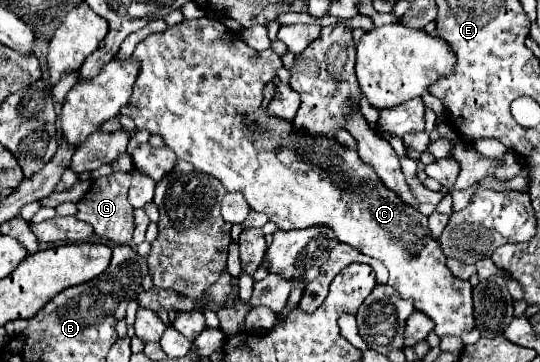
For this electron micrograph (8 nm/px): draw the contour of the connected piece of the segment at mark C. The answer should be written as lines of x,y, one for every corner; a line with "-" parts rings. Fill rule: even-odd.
203,17
203,19
193,19
193,21
183,21
179,25
173,25
169,27
165,33
159,33
159,35
149,35
147,39
143,39
135,53
133,53
133,59
137,59
141,63
141,73
139,73
133,93
131,95
130,102
121,109
121,115
127,115
135,121
137,129
145,129
149,133
159,133
163,139
165,139
165,145
179,157
179,159
185,159
189,163
195,165
195,169
203,171
203,173
209,173
213,175
215,179
219,179
223,183
223,187
227,191
241,191
245,201
251,205
251,209
259,211
259,213
265,213
269,217
269,221
273,221
279,229
283,231
291,231
291,229
307,229
307,227
313,227
313,225
323,225
323,227
329,227
333,229
335,237
339,243
347,243
355,249
359,249
361,253
369,255
369,257
375,257
379,261
385,263
387,271
389,271
389,285
393,289
399,291
399,295
403,299
411,299
415,309
425,313
427,317
433,319
435,323
435,333
439,337
443,335
461,335
465,331
471,331
475,327
475,321
473,321
473,301
471,301
471,283
469,281
459,281
457,277
453,277
445,265
445,255
439,247
439,243
433,239
433,235
429,233
429,227
427,227
427,217
421,215
413,205
405,205
405,201
401,201
401,197
397,197
397,193
393,193
391,189
387,189
383,185
383,181
377,177
377,173
373,173
373,167
371,165
365,165
361,163
357,151
353,149
347,149
343,147
341,143
335,141
335,137
325,137
325,135
311,135
311,133
301,133
301,131
293,131
293,123
289,121
281,121
279,117
273,117
269,115
263,107
261,107
261,101
263,100
263,88
265,83
271,82
276,76
277,69
281,67
281,59
279,55
273,51
273,49
267,49
267,51
255,51
251,49
237,33
229,31
221,21
217,19
209,19
209,17

